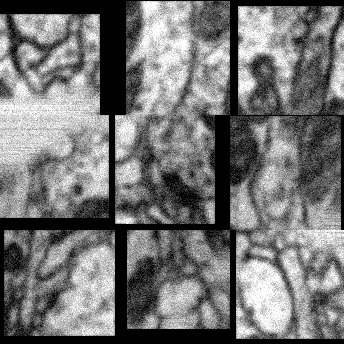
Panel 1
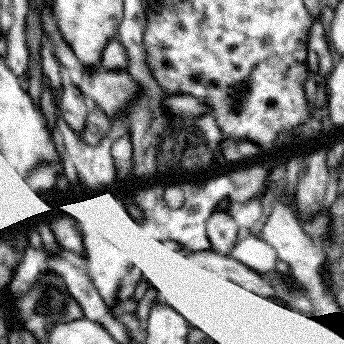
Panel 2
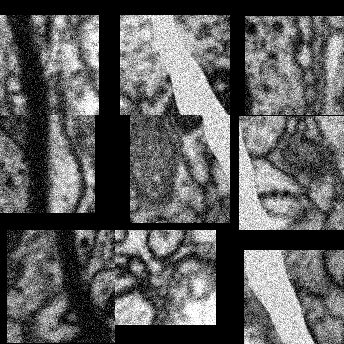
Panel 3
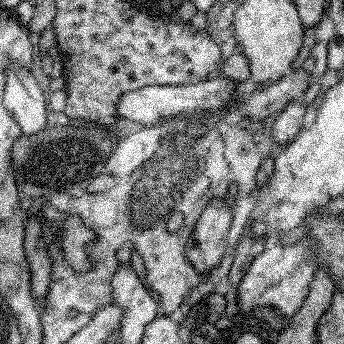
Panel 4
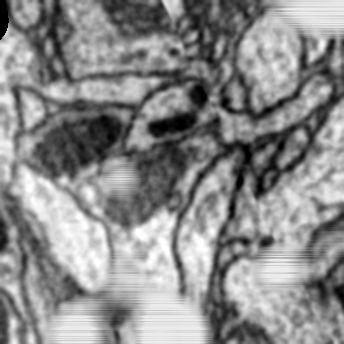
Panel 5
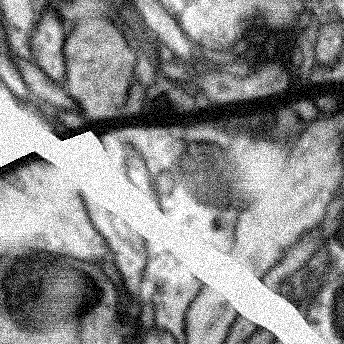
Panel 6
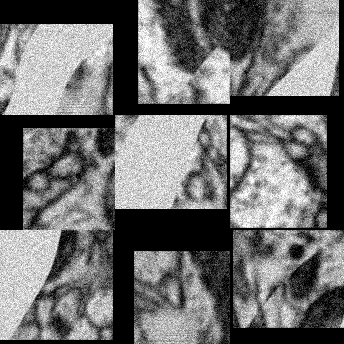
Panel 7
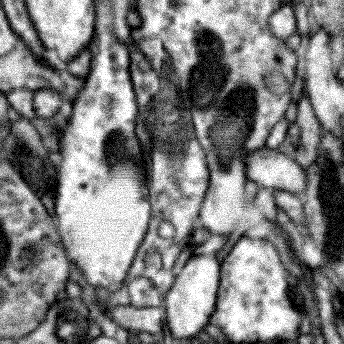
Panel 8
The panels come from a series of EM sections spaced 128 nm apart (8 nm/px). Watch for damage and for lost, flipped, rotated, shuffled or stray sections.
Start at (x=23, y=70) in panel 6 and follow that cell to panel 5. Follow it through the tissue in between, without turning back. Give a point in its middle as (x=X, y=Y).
(x=174, y=111)

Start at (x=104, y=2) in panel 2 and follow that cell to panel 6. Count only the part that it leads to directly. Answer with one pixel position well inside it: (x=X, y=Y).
(x=101, y=68)

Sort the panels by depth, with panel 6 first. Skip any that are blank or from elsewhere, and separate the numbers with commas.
6, 5, 4, 2, 3, 8, 1, 7

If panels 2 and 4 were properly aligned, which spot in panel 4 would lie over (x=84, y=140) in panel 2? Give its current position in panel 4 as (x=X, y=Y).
(x=283, y=126)

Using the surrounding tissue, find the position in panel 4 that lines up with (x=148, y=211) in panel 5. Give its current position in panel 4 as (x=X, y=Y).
(x=154, y=225)

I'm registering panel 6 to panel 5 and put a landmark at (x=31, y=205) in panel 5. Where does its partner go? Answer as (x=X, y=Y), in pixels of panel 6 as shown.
(x=309, y=192)

